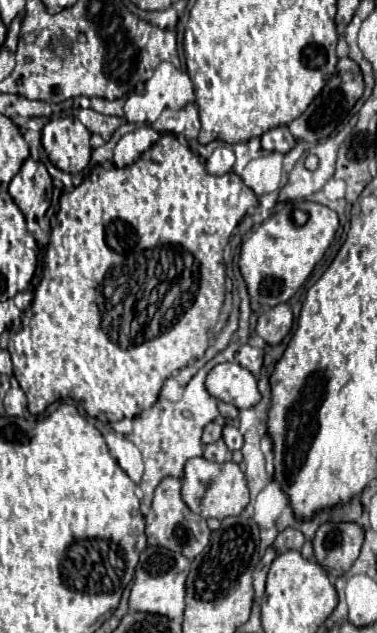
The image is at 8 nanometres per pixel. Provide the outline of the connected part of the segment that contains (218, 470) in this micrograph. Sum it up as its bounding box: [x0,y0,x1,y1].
[182,458,250,520]

